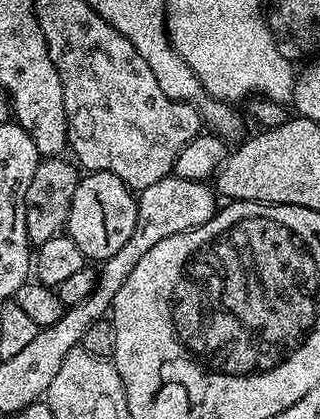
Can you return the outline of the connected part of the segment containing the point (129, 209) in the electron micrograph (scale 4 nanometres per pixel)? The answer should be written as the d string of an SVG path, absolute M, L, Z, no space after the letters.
M87 172L80 177L77 192L73 192L73 204L69 208L65 233L73 240L73 244L77 244L77 248L81 248L84 259L106 260L109 256L113 256L113 252L119 251L124 246L125 240L133 236L133 228L136 224L136 195L121 180L117 180L117 176L109 172Z

